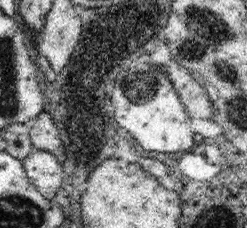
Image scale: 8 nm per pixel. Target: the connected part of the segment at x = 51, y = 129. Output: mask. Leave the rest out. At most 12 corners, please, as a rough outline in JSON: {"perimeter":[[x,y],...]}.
{"perimeter":[[45,112],[29,122],[33,151],[65,161],[57,128]]}

